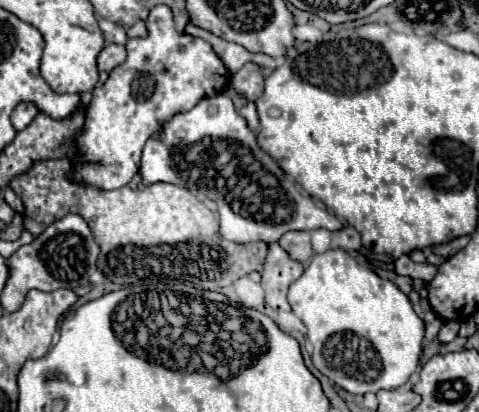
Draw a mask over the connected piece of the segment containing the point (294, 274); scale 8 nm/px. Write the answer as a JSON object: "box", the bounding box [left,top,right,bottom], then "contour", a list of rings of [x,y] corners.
{"box":[262,244,304,312],"contour":[[[270,244],[264,270],[262,270],[262,288],[266,290],[266,304],[274,310],[290,312],[290,304],[286,300],[288,286],[300,278],[304,272],[304,264],[292,260],[280,244]]]}

